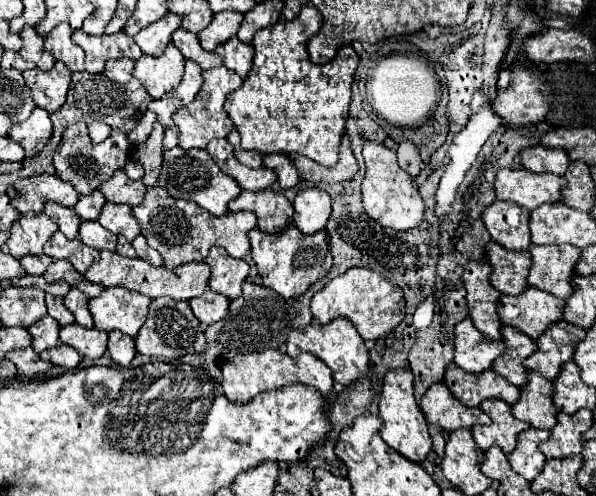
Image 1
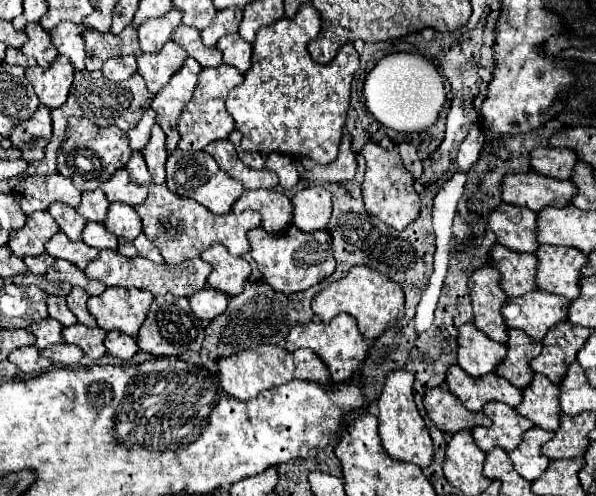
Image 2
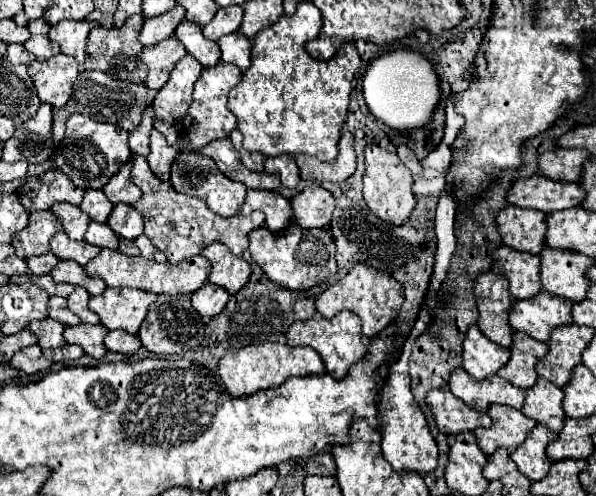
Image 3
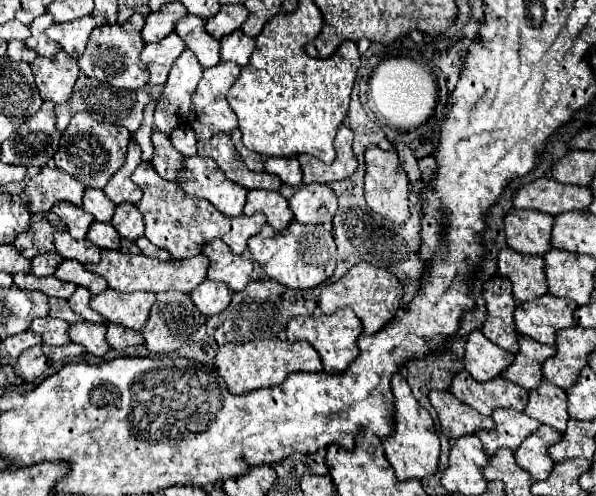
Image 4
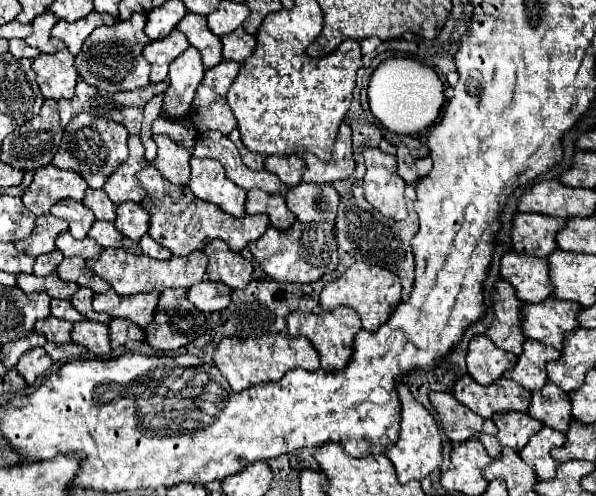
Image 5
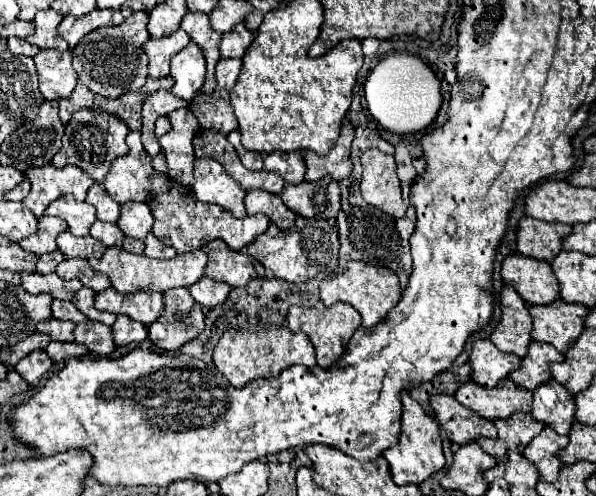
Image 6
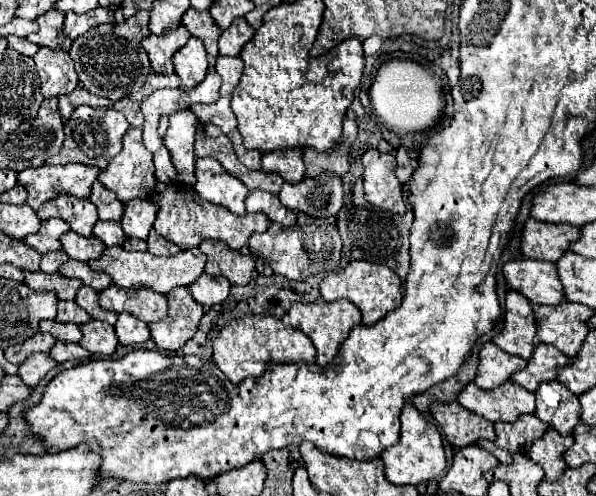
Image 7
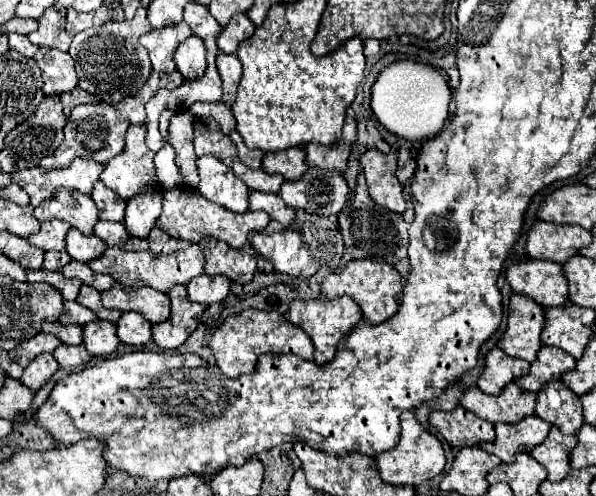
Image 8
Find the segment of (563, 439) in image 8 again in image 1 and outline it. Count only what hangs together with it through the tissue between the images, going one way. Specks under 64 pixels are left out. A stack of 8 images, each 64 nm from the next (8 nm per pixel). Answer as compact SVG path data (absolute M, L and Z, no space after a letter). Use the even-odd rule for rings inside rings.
M528 428L526 432L522 432L518 436L518 446L508 454L512 470L516 470L526 480L534 480L546 464L546 458L538 446L548 440L548 436L550 432L540 428Z

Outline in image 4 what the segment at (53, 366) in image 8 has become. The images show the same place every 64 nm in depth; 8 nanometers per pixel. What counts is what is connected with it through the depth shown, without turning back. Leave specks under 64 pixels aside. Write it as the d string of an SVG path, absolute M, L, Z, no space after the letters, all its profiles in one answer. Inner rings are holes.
M32 346L28 348L18 362L14 364L14 372L24 380L24 382L34 382L46 368L50 366L48 358L42 354L40 346Z

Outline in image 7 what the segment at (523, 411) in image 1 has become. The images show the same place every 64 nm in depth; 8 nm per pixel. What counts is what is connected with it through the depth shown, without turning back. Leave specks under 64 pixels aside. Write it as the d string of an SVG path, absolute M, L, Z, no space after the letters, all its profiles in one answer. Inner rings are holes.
M546 382L536 392L536 416L554 426L560 434L572 434L580 422L580 402L560 382Z

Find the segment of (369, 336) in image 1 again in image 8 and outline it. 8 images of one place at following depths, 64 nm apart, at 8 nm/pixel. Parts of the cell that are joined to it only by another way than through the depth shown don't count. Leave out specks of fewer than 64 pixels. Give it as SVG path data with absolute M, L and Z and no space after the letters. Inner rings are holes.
M350 260L346 264L346 268L338 274L328 274L322 282L322 292L328 298L338 298L338 296L352 296L358 306L362 308L364 318L370 324L380 324L386 322L390 316L396 314L400 302L402 302L402 276L396 272L396 268L392 268L386 262L372 262L372 260Z

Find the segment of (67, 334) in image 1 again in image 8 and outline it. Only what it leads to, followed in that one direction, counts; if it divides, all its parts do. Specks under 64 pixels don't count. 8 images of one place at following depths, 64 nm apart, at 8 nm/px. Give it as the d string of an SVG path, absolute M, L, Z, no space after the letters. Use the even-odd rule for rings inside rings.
M94 320L84 324L84 346L92 356L106 356L116 352L120 340L116 336L116 324L108 320Z

